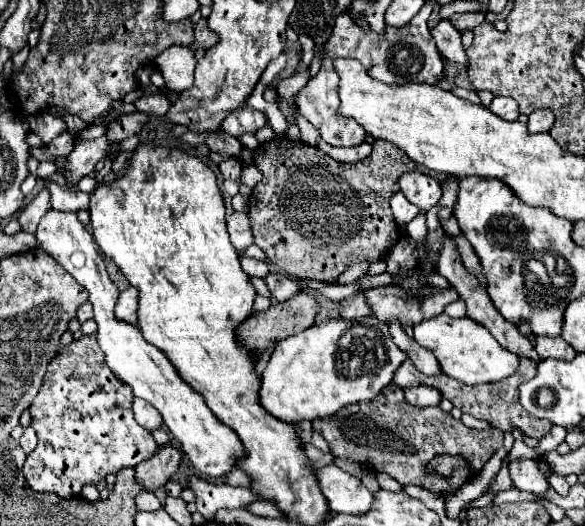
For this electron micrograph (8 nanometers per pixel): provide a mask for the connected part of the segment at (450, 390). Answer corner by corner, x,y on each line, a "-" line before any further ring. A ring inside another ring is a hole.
406,358
402,362
402,366
394,372
394,384
400,386
400,388
406,388
406,386
420,386
420,384
426,384
426,386
432,386
436,388
444,398
448,398
456,408
460,408
464,414
472,414
474,418
478,420
486,420
492,428
498,428
498,430
504,430
504,432
512,432
512,430
522,430
522,434
530,436
530,438
536,438
540,440
542,436
546,436
552,428
550,422
546,420
538,420
534,418
532,414
526,414
526,410
522,410
522,404
520,404
520,398
518,398
518,386
530,378
534,378
536,374
536,362
530,360
530,358
520,358
520,368
516,370
516,374
500,380
500,382
490,382
490,384
476,384
476,386
468,386
464,382
458,382
454,378
448,378
448,376
426,376
426,374
420,374
414,364

